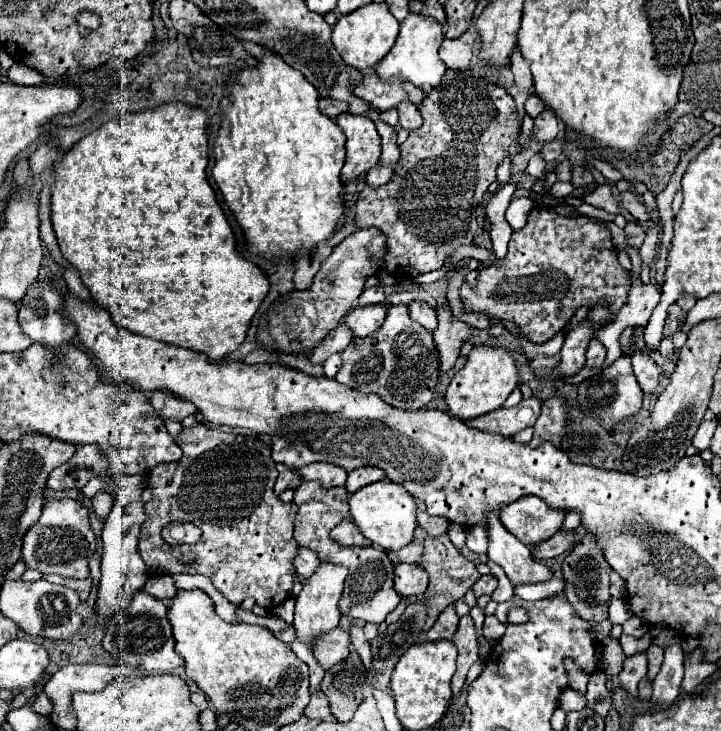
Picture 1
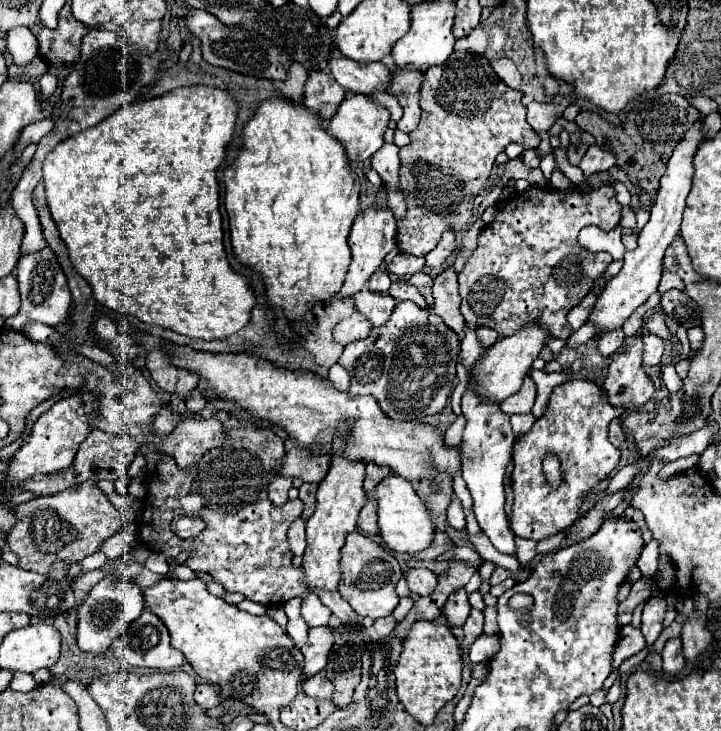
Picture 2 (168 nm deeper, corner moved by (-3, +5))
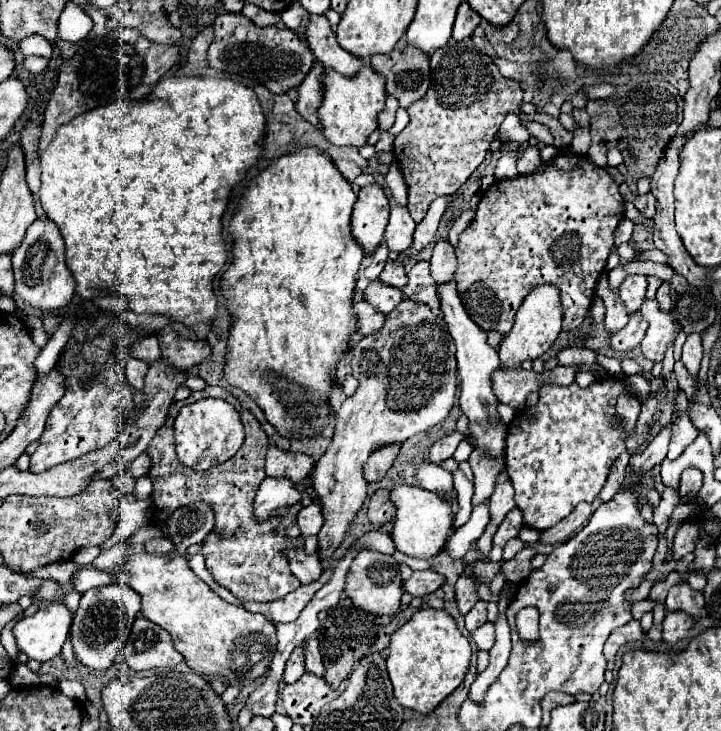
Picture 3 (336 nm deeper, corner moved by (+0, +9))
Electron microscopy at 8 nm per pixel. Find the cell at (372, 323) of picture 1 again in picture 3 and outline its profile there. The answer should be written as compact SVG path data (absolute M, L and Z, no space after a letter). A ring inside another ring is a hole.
M371 282L367 288L365 288L365 300L373 306L377 306L383 314L389 314L401 300L403 300L403 292L399 288L393 288L389 284L383 284L383 282Z

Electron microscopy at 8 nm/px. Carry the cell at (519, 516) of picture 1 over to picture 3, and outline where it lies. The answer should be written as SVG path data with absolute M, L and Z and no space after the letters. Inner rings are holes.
M621 376L595 380L587 388L579 388L575 382L569 386L543 384L539 402L515 412L505 438L505 470L515 488L515 504L523 512L525 526L547 530L569 516L579 502L593 502L607 480L611 464L625 450L625 440L633 434L639 414L641 402L627 390Z

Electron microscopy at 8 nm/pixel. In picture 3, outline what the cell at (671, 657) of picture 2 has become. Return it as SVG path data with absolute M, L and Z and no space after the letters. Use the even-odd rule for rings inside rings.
M681 610L667 614L665 620L663 620L663 640L665 640L667 644L677 644L677 642L681 642L681 640L687 636L687 632L691 630L693 622L695 622L695 620L693 620L689 614L681 612Z

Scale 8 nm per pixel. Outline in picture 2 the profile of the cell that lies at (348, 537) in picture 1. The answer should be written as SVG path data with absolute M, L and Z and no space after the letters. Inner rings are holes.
M370 500L358 514L358 522L356 522L358 530L368 534L368 536L374 536L378 534L378 526L376 526L376 502Z

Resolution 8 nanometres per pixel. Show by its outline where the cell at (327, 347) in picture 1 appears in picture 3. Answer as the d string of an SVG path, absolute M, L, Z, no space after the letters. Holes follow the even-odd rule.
M359 300L355 304L355 310L359 316L359 334L363 334L363 336L377 332L385 322L385 314L365 300Z

